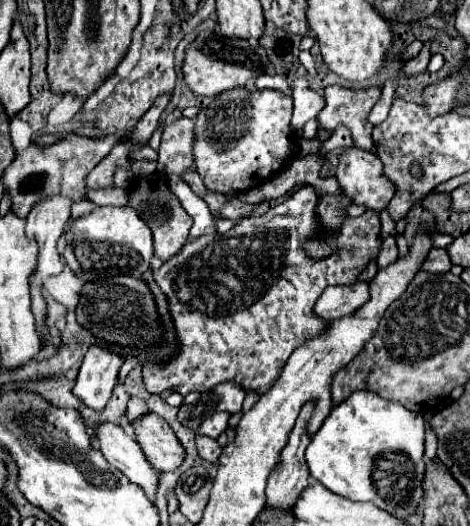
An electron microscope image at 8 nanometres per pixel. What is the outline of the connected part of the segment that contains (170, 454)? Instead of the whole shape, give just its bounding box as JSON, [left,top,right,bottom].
[133,413,185,473]

